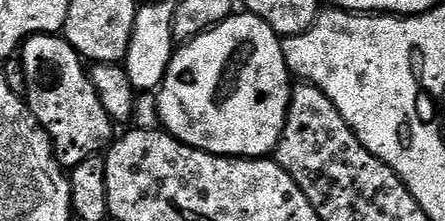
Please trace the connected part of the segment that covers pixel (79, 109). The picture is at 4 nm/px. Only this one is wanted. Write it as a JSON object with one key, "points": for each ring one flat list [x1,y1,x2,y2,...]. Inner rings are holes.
{"points":[[42,33,23,42,21,60,27,80,26,103,33,111,39,126,49,135,59,164,70,167,81,163,87,157,102,154,112,144,113,122,111,116,105,111,105,107,101,107,101,99,97,99,97,91,91,82,91,74,85,68,84,58,79,56,79,52,62,36]]}

